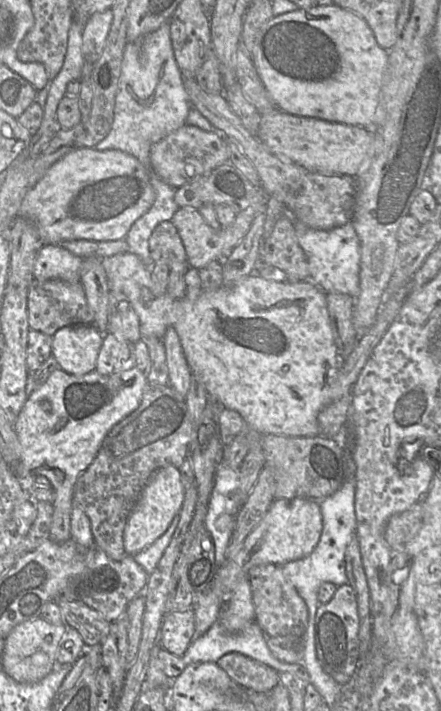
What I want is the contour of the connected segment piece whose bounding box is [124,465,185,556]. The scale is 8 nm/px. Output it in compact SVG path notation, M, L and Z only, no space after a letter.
M167 465L159 468L146 481L129 515L124 530L124 549L129 556L152 545L178 517L185 499L185 489L181 481L180 469Z

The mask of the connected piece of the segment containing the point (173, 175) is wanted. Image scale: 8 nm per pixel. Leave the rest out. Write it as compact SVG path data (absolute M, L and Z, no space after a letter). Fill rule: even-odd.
M186 124L154 143L150 148L149 158L150 172L169 186L178 188L227 163L228 149L225 140L218 134Z

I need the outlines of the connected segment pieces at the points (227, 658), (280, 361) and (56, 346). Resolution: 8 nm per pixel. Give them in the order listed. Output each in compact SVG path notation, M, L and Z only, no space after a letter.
M228 653L216 664L239 686L257 692L269 692L281 683L280 673L240 653Z
M129 250L124 253L104 257L102 259L102 264L108 277L110 296L113 292L120 292L127 298L138 314L140 319L141 338L163 339L167 329L170 327L174 328L180 338L193 378L202 383L208 394L216 401L216 403L230 410L237 411L247 422L248 426L260 434L272 433L291 437L321 435L317 416L320 410L332 401L332 392L337 382L343 361L343 355L336 343L332 330L327 308L327 293L320 287L315 285L312 281L278 282L253 274L242 278L231 286L224 284L222 287L215 290L202 289L195 298L190 298L186 295L184 298L175 299L158 285L153 277L150 267L145 265L136 254Z
M94 325L63 327L52 336L52 356L66 373L83 375L95 371L104 334Z

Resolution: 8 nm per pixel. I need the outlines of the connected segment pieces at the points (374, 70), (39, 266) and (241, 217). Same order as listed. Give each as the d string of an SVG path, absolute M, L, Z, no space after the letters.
M333 4L299 7L276 15L257 30L250 54L262 83L279 110L360 126L373 133L378 128L378 107L388 50L377 43L369 25L354 12Z
M58 244L43 246L35 260L33 277L36 281L52 279L70 283L81 282L84 259Z
M186 206L179 208L171 221L182 239L190 266L195 269L202 269L212 261L221 262L228 258L233 249L248 233L254 217L251 211L242 211L237 213L235 221L231 225L213 229L206 223L199 209Z

